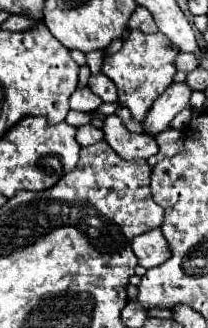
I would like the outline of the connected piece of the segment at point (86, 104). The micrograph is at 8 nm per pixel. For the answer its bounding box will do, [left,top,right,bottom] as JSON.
[70,86,102,112]

